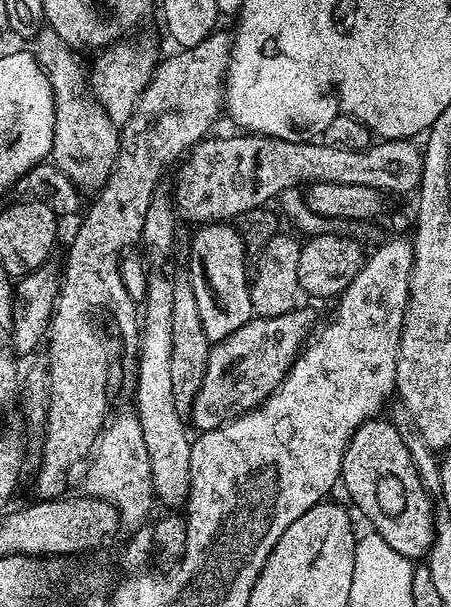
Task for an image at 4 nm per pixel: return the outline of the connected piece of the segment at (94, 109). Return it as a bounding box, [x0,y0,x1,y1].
[40,29,118,188]

